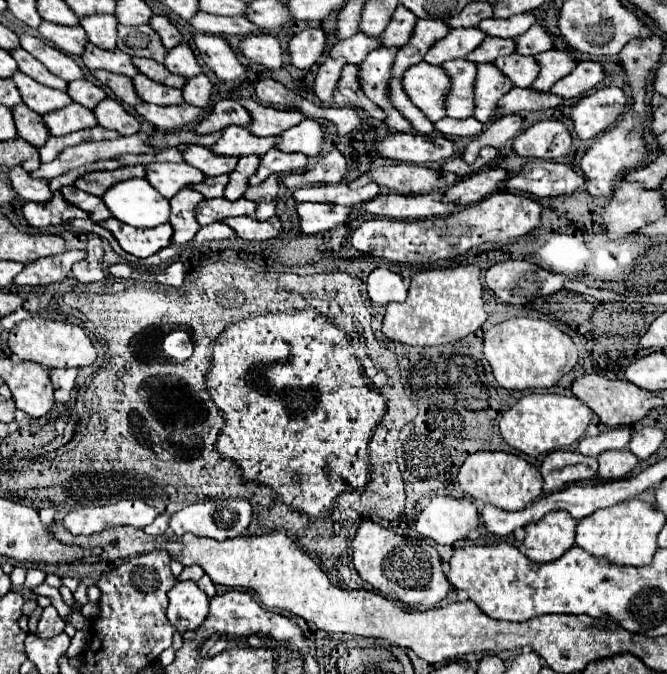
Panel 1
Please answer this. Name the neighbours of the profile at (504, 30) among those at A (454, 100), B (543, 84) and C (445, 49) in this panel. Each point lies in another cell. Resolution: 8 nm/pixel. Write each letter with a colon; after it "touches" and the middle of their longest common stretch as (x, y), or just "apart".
A: apart
B: apart
C: touches (481, 30)

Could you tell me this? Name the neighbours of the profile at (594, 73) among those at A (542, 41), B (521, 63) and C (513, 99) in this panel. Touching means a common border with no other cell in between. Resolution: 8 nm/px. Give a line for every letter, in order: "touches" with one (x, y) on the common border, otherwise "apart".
A: apart
B: apart
C: touches (558, 95)

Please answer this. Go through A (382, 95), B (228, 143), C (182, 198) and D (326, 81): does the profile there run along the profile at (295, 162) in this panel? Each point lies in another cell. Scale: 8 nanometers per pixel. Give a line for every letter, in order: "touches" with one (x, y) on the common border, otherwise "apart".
A: apart
B: touches (268, 151)
C: apart
D: apart

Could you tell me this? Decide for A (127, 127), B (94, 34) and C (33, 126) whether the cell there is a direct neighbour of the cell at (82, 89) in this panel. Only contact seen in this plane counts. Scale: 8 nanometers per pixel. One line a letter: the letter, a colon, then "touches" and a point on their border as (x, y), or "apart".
A: touches (99, 102)
B: apart
C: apart

